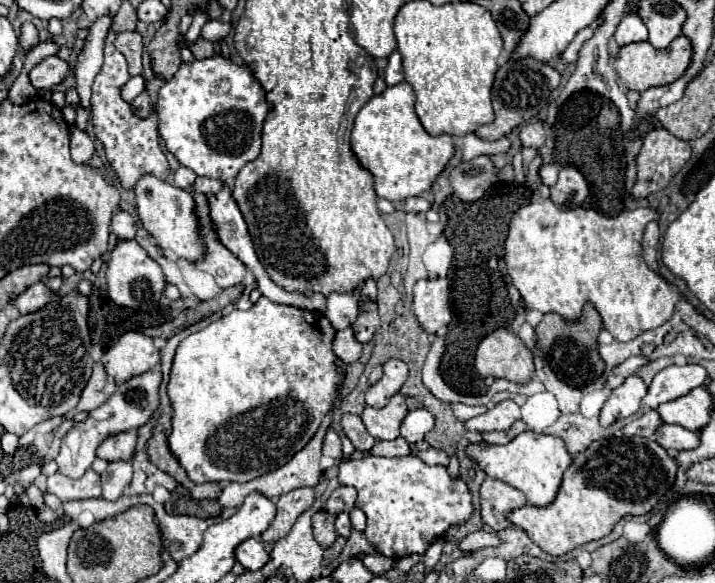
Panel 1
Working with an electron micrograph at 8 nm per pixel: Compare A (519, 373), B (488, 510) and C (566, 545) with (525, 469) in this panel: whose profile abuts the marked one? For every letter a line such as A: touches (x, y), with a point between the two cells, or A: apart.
A: apart
B: touches (511, 486)
C: touches (557, 489)

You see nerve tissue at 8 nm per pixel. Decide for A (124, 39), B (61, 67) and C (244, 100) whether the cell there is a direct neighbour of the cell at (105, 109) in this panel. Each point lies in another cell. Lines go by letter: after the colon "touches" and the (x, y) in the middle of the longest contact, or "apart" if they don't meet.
A: touches (123, 56)
B: apart
C: touches (157, 127)

